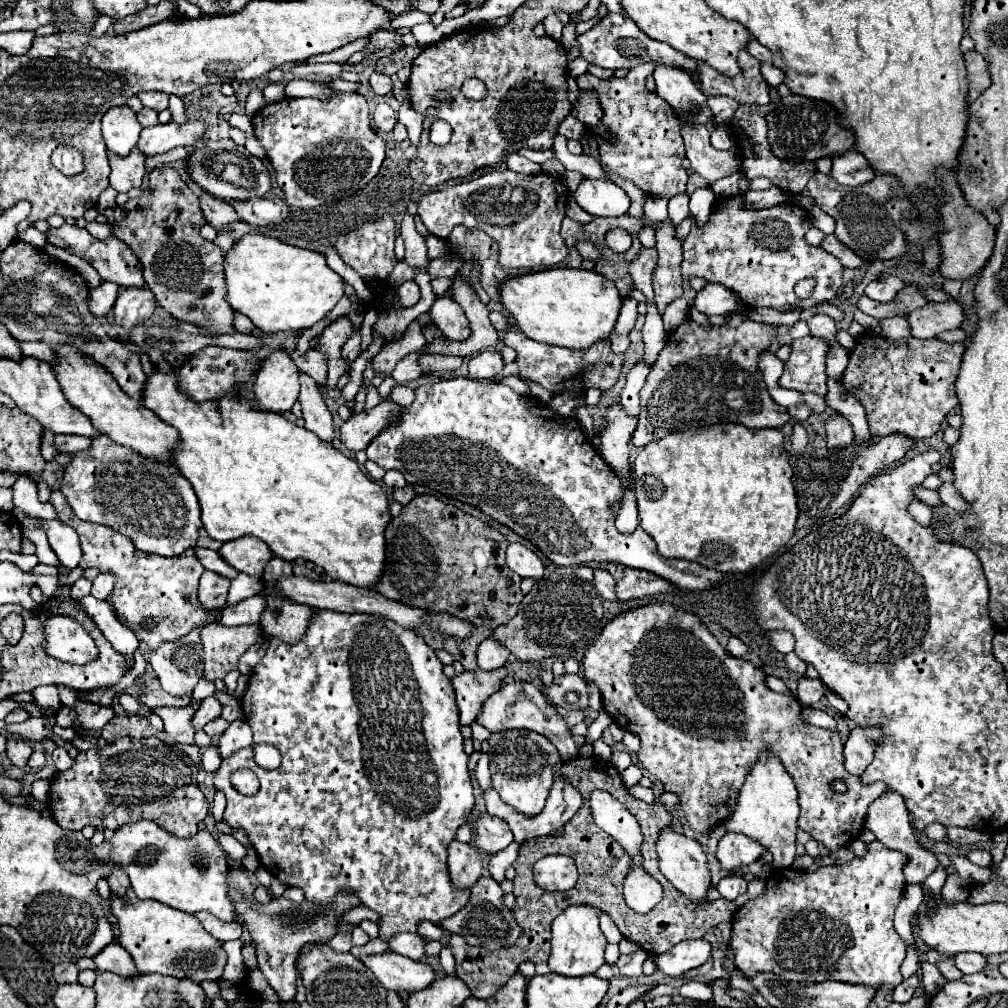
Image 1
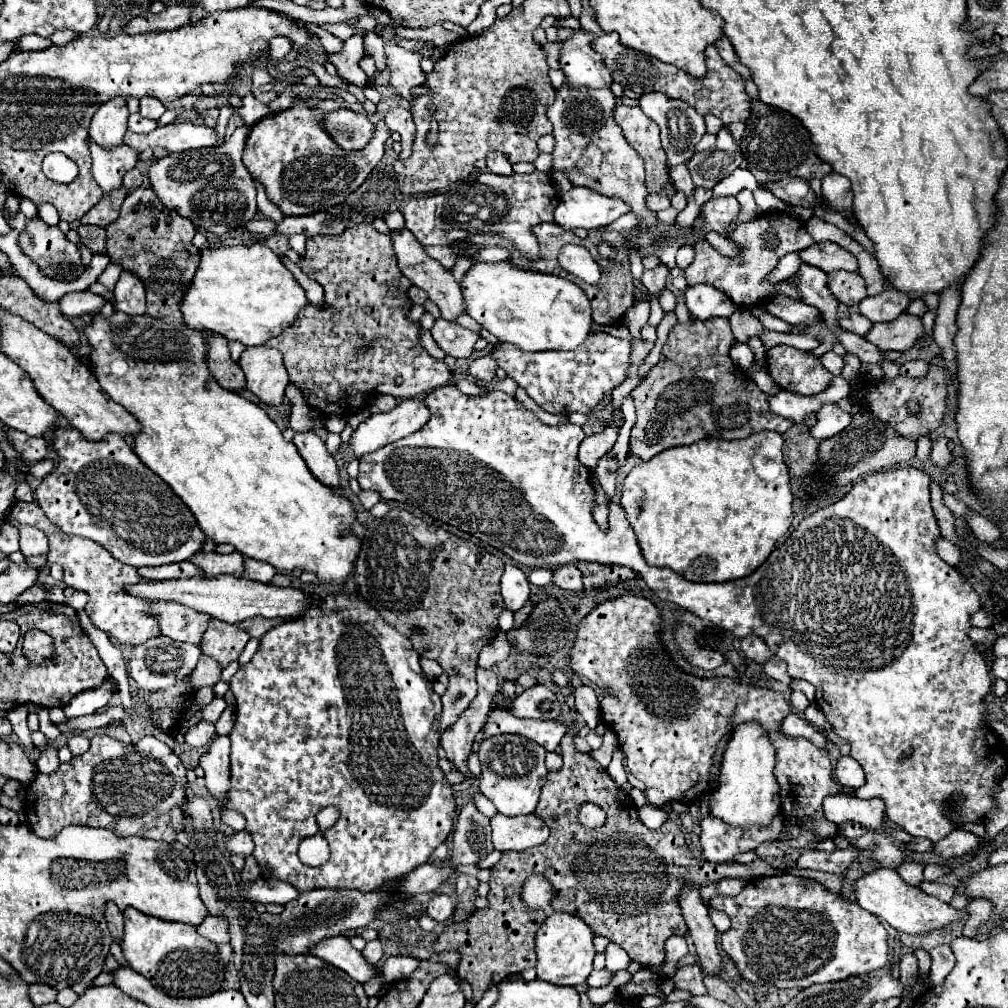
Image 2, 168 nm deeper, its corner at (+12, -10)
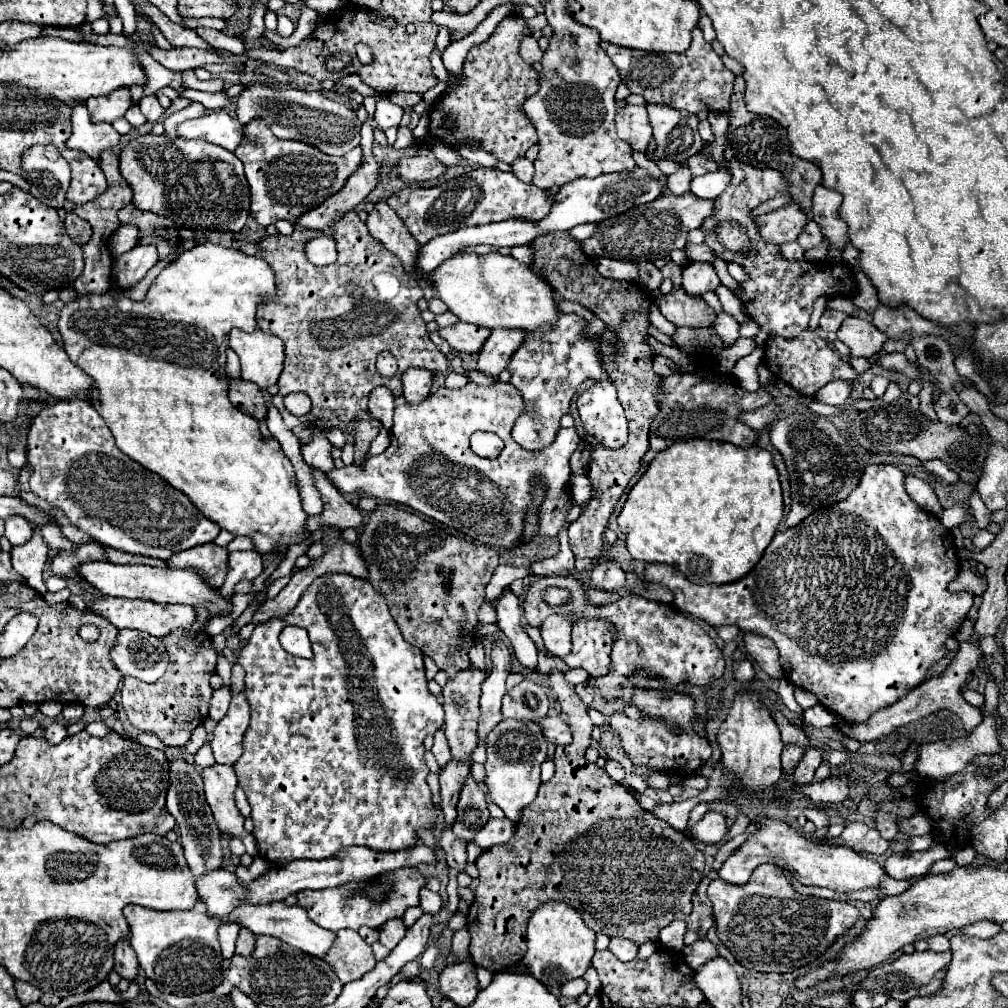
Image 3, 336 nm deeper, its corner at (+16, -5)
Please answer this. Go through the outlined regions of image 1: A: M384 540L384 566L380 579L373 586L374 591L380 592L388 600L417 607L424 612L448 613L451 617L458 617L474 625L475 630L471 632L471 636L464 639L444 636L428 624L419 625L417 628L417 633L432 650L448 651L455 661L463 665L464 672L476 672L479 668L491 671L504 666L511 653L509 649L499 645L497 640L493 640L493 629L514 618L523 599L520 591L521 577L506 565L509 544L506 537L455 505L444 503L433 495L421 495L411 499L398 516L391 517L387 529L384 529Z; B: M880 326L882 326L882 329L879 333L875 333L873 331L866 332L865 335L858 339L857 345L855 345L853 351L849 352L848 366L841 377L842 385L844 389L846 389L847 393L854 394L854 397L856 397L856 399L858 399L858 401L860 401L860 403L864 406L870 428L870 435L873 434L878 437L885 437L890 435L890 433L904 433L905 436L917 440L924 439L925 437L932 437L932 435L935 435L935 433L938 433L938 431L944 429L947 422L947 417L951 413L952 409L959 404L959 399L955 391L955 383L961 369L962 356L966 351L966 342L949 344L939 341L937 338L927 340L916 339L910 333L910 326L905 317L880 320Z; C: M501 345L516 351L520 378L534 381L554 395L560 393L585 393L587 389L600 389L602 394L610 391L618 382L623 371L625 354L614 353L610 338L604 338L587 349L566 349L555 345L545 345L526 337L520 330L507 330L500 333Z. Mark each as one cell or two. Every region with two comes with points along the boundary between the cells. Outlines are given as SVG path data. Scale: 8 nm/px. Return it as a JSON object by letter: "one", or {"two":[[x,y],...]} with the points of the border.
{"A":{"two":[[492,638],[486,638],[475,650],[478,668]]},"B":"one","C":"one"}

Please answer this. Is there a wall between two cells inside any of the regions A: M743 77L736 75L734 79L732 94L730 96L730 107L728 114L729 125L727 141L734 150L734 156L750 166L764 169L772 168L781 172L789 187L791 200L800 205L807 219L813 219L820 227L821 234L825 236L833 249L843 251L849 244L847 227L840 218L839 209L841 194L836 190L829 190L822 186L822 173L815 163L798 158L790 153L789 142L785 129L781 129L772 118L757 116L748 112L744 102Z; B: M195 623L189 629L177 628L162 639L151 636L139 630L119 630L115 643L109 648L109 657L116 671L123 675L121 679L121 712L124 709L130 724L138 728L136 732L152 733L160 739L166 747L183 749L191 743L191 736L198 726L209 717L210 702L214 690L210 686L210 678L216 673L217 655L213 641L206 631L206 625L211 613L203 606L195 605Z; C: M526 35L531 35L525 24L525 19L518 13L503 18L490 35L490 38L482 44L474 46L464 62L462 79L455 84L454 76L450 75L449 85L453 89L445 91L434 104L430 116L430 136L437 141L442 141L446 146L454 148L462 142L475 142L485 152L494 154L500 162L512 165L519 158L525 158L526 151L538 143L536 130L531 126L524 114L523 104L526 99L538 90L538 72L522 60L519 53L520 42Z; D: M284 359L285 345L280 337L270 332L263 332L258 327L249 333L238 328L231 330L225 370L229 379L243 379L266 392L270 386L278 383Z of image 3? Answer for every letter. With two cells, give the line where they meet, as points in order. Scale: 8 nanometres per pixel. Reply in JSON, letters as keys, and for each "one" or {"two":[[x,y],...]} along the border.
{"A":{"two":[[821,183],[814,189],[812,194],[810,209],[813,218]]},"B":{"two":[[161,639],[168,663],[160,677],[153,682],[128,675],[123,677]]},"C":"one","D":{"two":[[228,348],[237,356],[241,378]]}}

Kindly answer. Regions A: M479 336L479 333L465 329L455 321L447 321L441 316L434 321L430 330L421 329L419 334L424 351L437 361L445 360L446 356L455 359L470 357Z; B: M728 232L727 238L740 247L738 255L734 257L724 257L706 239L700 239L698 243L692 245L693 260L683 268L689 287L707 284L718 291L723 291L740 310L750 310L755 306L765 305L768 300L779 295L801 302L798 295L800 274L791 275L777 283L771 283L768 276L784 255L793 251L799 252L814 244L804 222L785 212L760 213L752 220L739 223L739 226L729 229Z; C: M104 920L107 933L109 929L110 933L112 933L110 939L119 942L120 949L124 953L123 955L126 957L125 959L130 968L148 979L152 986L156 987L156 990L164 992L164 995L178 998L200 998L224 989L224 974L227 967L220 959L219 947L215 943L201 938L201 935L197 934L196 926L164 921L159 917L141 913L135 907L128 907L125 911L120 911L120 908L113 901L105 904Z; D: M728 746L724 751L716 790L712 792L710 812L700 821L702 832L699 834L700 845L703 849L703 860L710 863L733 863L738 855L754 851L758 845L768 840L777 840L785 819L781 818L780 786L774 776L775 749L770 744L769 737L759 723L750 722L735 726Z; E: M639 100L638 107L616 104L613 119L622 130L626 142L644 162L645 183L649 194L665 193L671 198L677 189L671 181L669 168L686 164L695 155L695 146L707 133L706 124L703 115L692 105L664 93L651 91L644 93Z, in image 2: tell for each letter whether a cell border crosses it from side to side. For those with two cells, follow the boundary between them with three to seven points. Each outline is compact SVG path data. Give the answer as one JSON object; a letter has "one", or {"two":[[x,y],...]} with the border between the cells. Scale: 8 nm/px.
{"A":{"two":[[430,330],[430,337],[446,355]]},"B":"one","C":{"two":[[123,911],[122,933],[119,941]]},"D":{"two":[[710,814],[714,814],[729,825],[740,829],[768,826],[779,815]]},"E":{"two":[[639,106],[658,127],[660,144],[666,155],[666,164],[669,167]]}}

